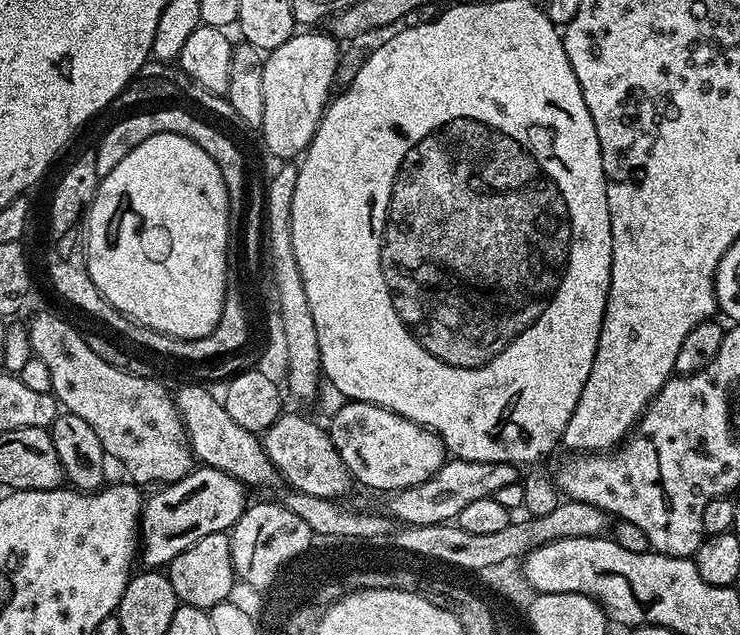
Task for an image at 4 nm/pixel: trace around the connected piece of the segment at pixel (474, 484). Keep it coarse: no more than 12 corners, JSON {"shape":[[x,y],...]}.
{"shape":[[445,459],[387,493],[401,525],[447,524],[517,483],[517,465]]}

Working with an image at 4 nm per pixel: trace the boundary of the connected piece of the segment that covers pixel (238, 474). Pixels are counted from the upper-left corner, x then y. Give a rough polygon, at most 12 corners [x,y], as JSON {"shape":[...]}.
{"shape":[[203,388],[174,392],[193,457],[245,486],[277,483],[261,437]]}

